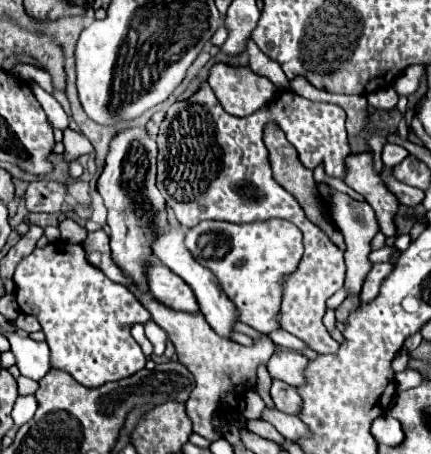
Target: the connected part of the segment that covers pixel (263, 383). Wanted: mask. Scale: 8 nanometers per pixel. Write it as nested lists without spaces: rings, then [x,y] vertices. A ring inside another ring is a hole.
[[[260,365],[257,370],[257,392],[265,402],[266,406],[270,408],[275,408],[274,402],[270,395],[270,387],[272,379],[265,365]]]

